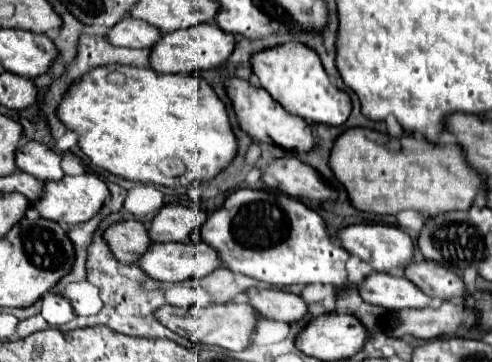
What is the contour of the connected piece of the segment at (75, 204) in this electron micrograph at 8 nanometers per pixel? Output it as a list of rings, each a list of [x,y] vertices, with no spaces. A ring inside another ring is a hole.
[[[80,174],[80,176],[64,176],[62,180],[54,180],[54,182],[44,182],[44,194],[32,204],[32,208],[48,220],[54,222],[66,222],[66,224],[80,224],[90,220],[100,208],[102,204],[110,198],[110,192],[106,188],[106,184],[92,176],[92,174]]]

